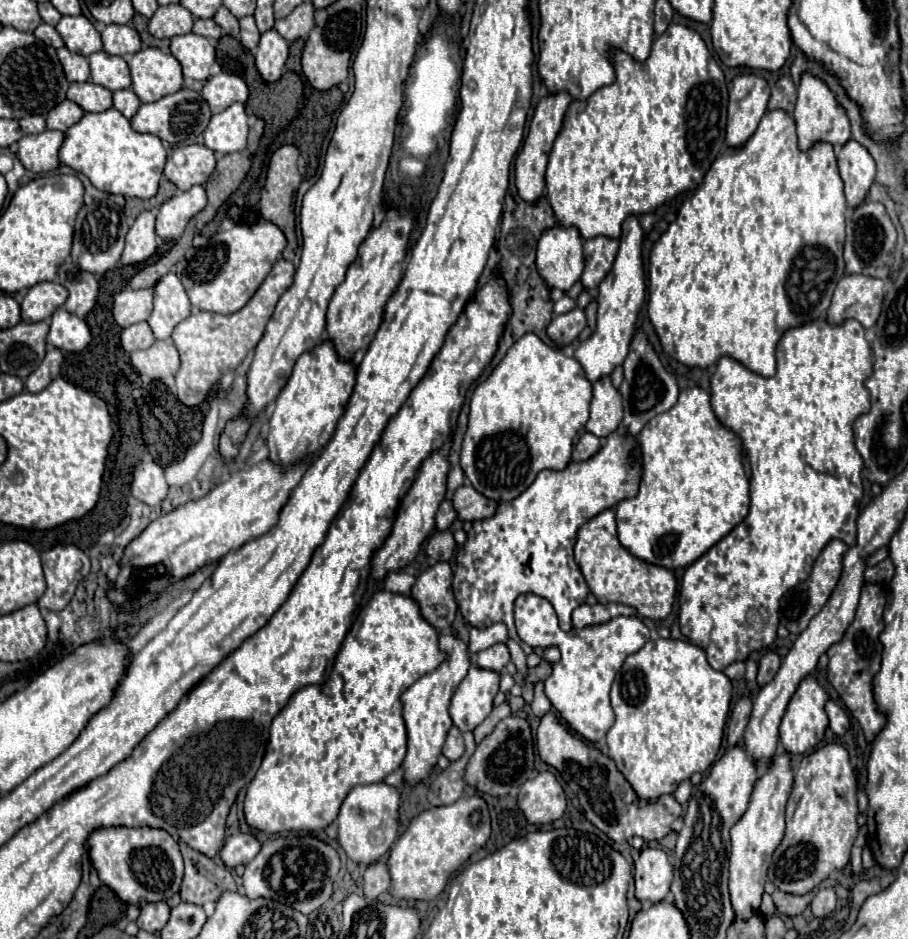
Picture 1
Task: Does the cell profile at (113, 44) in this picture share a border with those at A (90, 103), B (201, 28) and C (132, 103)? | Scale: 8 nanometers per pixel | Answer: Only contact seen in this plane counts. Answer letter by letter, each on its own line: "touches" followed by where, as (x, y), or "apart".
A: apart
B: apart
C: apart

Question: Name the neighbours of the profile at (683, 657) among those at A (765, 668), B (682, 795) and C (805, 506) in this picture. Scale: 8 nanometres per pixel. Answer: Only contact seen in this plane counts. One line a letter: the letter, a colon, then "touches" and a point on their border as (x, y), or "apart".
A: apart
B: touches (679, 784)
C: touches (706, 655)

